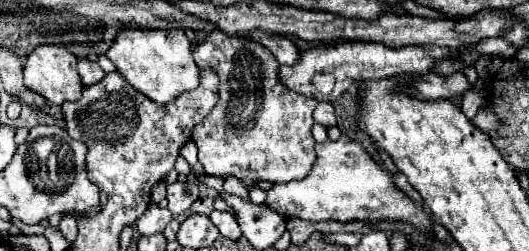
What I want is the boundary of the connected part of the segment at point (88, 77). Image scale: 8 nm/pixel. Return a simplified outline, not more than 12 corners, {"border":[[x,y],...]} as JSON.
{"border":[[79,60],[79,74],[85,86],[105,78],[97,62]]}

